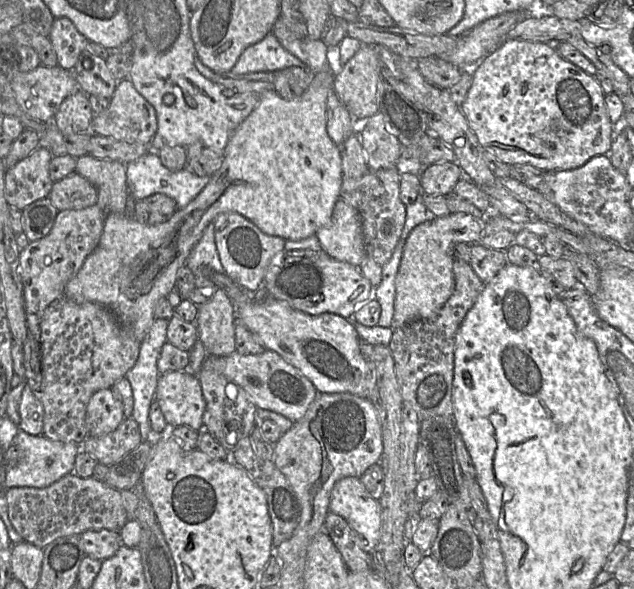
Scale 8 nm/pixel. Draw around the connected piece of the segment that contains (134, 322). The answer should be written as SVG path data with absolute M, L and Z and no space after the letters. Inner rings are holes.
M328 67L317 73L308 87L304 90L303 94L295 99L284 99L275 90L270 90L260 94L260 100L256 108L230 136L228 144L223 152L223 162L220 169L211 176L209 183L187 206L184 208L178 208L166 222L157 225L151 225L149 223L143 224L131 218L126 213L108 213L97 248L85 259L84 264L77 275L65 286L65 295L67 298L78 304L94 302L105 306L115 314L123 328L137 341L142 343L155 321L154 309L157 302L162 298L168 297L172 291L176 290L178 270L186 264L193 247L201 238L208 224L213 222L219 214L236 212L250 220L263 233L280 237L284 240L297 241L315 235L321 227L330 222L335 204L338 199L340 199L340 190L343 181L341 148L332 141L326 129L327 98L329 93L334 89L334 80L335 74L330 67Z

